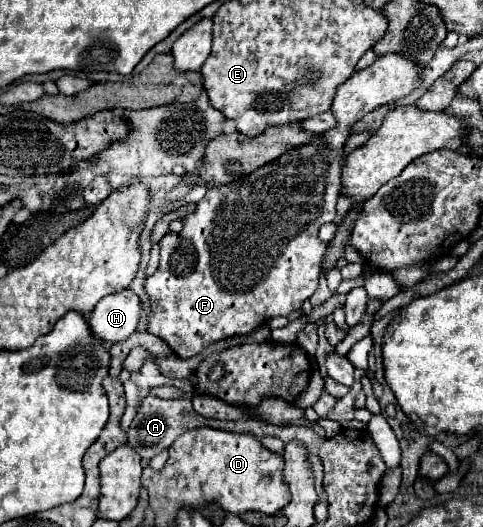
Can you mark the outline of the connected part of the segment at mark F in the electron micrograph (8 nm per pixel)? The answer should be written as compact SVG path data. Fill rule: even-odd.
M401 54L379 56L375 64L355 72L345 84L341 84L341 88L337 88L337 96L331 104L331 112L337 120L335 128L321 132L319 138L281 154L281 158L257 168L241 180L209 188L195 210L181 218L183 230L167 232L159 242L159 268L145 280L145 290L151 302L147 330L159 336L179 358L191 358L213 342L249 334L251 330L263 326L269 318L287 316L289 312L299 310L303 300L317 290L321 260L327 250L327 244L317 238L317 232L323 224L335 220L343 148L353 124L367 112L411 94L419 84L419 78L421 68L411 60L405 60Z

